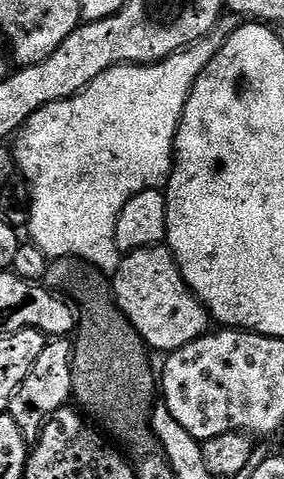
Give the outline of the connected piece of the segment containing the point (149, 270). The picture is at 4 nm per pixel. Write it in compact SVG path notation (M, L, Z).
M156 245L154 249L140 249L134 253L122 256L117 272L112 274L113 294L117 297L123 315L139 331L139 335L150 350L161 352L161 355L174 353L176 349L187 347L187 343L195 343L204 337L211 329L211 318L201 300L189 289L189 284L183 279L181 268L173 257L172 249L165 245Z

